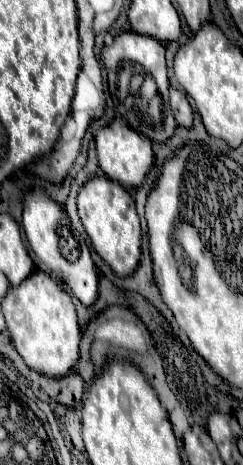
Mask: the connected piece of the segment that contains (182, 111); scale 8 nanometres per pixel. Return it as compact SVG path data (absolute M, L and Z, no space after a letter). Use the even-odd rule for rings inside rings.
M172 87L170 89L170 105L172 105L172 113L174 113L176 123L182 127L192 127L192 109L186 99L186 93Z

